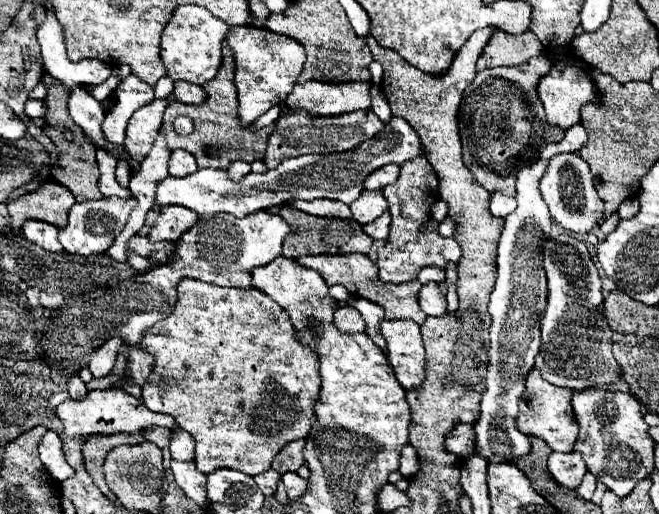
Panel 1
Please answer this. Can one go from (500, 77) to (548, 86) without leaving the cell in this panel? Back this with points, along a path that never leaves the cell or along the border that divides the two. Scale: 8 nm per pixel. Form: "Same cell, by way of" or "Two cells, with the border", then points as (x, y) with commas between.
Two cells, with the border (543, 54), (550, 59), (552, 66), (549, 72), (539, 80), (537, 92), (543, 103), (547, 122), (551, 126), (559, 128), (560, 131), (564, 131)

